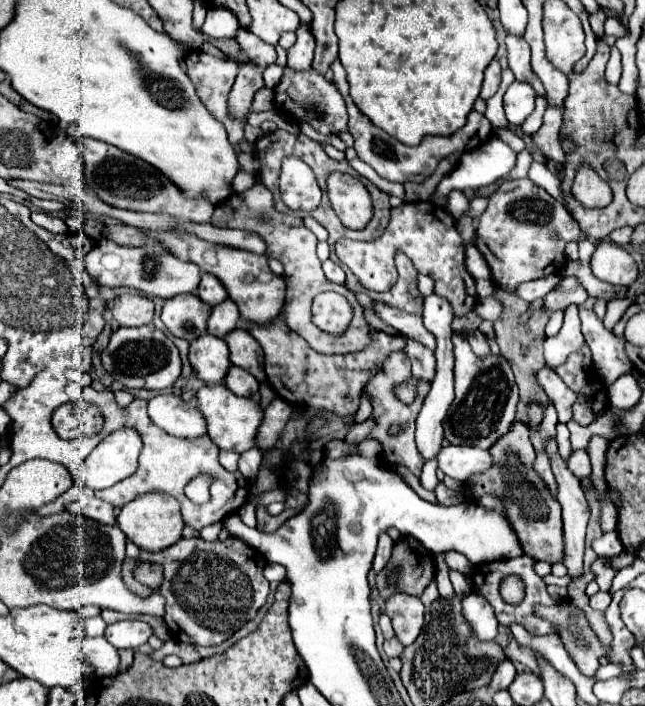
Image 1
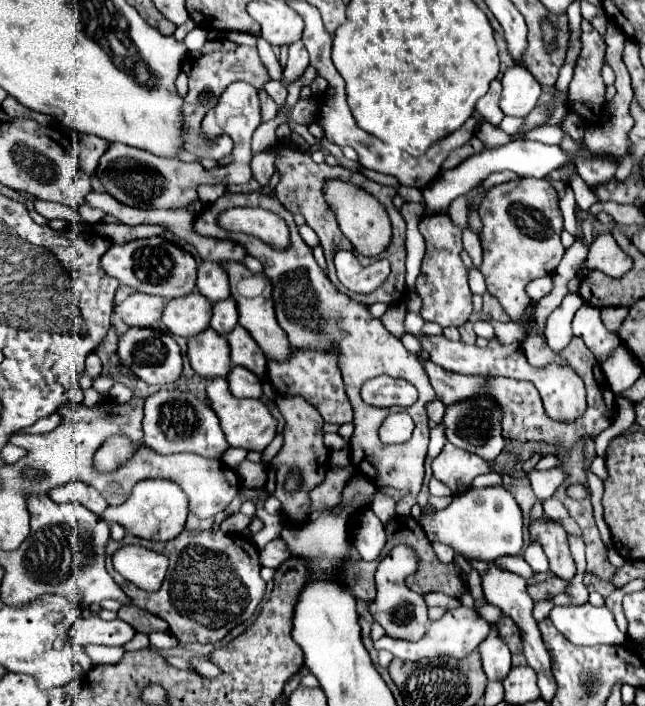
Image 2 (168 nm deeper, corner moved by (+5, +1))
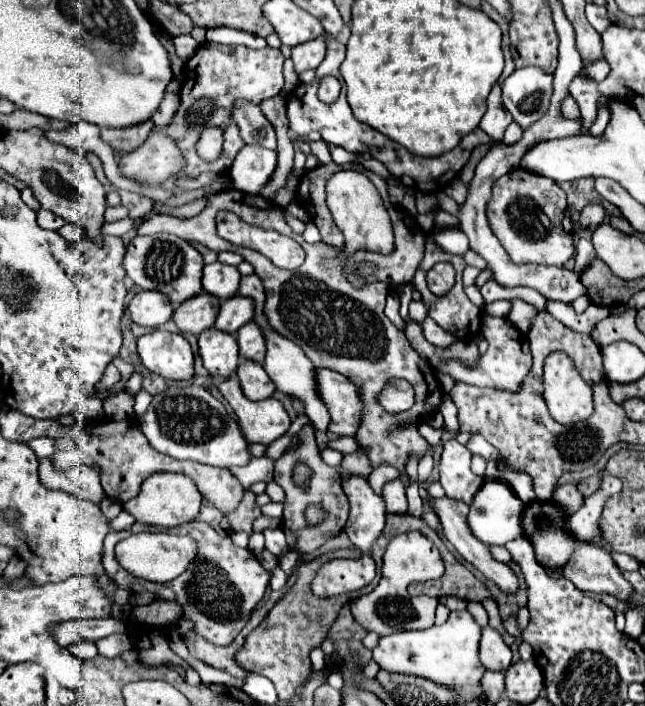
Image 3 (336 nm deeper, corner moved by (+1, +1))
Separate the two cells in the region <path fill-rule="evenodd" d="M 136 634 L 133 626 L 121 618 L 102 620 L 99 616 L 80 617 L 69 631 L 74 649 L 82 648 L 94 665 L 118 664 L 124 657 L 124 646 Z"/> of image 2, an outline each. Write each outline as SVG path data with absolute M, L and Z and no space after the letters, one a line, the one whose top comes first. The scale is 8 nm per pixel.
M92 615L90 618L80 617L74 621L69 631L69 640L74 649L84 649L86 645L122 647L132 640L134 634L134 627L119 617L106 621Z
M86 645L84 649L94 665L118 664L124 657L125 651L122 647L110 647L103 645Z

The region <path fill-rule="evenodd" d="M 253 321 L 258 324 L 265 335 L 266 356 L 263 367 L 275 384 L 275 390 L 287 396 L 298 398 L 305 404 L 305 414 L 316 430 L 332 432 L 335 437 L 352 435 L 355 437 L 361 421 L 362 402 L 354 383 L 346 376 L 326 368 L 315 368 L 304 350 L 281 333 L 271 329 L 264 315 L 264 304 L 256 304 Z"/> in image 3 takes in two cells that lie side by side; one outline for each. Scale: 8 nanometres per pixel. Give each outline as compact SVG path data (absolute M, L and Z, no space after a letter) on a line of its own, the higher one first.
M256 304L256 314L254 314L253 321L258 324L258 327L262 329L262 333L265 335L266 356L263 367L272 383L275 384L275 390L287 394L289 397L295 396L295 398L302 400L305 404L305 414L312 420L316 430L326 433L330 417L328 409L316 393L314 364L311 363L311 360L304 354L304 350L296 343L271 329L270 323L264 315L264 304Z
M315 368L316 393L328 409L328 431L335 437L355 437L361 421L362 402L354 383L326 368Z

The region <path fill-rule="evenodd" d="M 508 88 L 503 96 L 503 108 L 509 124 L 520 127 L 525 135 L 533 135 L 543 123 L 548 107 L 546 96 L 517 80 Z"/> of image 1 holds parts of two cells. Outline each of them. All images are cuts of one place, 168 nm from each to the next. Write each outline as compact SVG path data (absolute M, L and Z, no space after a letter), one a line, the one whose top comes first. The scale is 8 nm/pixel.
M513 81L503 96L503 108L510 125L521 127L535 109L538 94L531 85Z
M538 94L538 97L536 97L535 109L533 109L533 112L531 112L531 116L527 117L527 120L525 120L520 127L525 135L533 135L533 133L536 133L536 131L540 129L547 107L548 101L546 96Z

